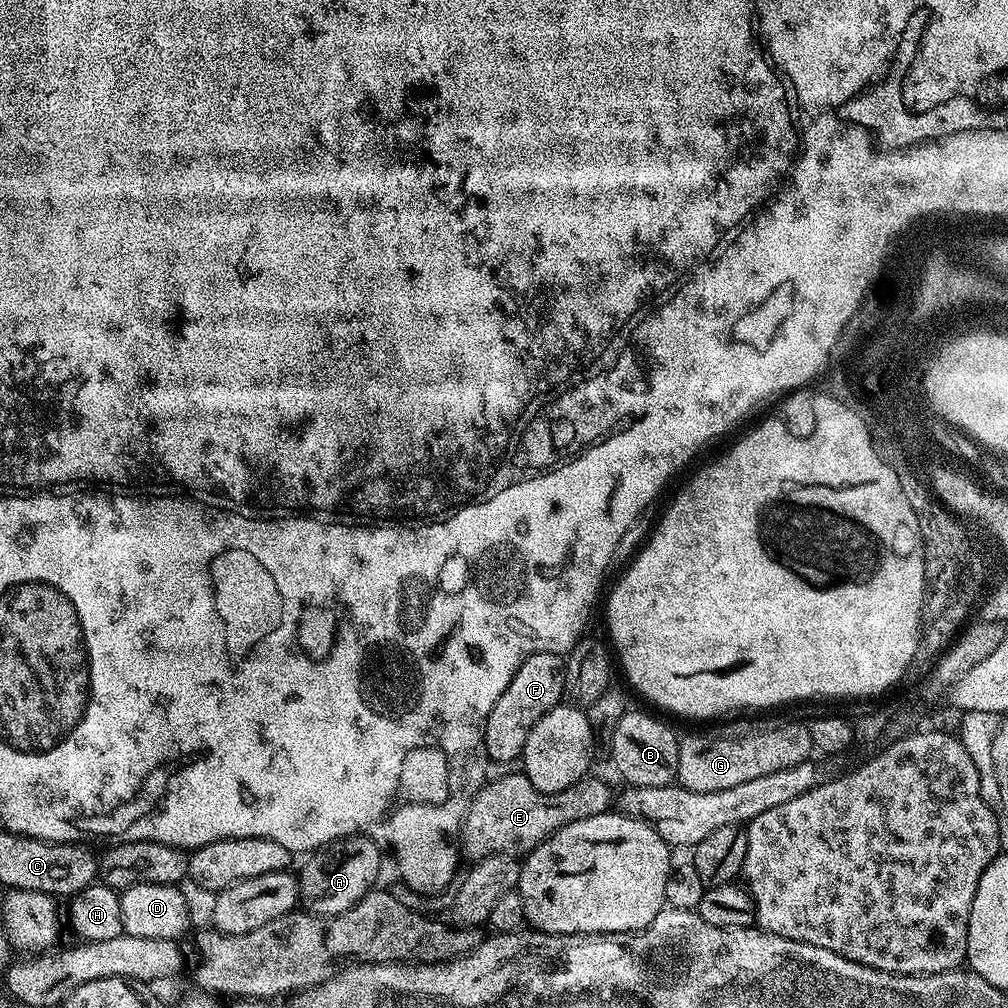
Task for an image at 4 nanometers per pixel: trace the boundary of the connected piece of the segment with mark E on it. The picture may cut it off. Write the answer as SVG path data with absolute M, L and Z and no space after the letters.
M515 772L514 774L510 774L509 776L499 776L496 780L488 780L485 783L484 787L478 790L478 794L475 798L470 802L470 806L468 807L468 812L464 815L464 825L460 828L460 838L459 845L462 849L463 855L465 857L469 856L469 861L479 862L481 860L485 860L487 856L510 856L513 858L523 858L528 855L528 853L532 852L536 849L541 842L545 840L550 834L554 834L561 828L562 826L566 826L570 822L582 822L582 818L594 818L598 814L602 814L603 812L609 811L611 802L614 800L614 792L612 796L612 792L607 788L606 785L603 784L600 780L595 780L595 775L589 774L584 777L584 779L579 780L578 782L574 782L574 786L566 786L566 790L562 790L561 792L540 792L535 786L530 782L530 778L526 775L521 774L520 772Z

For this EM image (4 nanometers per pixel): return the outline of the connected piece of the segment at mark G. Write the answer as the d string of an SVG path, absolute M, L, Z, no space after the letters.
M784 724L781 728L768 728L753 736L736 736L733 740L711 740L708 736L688 736L678 746L678 770L676 780L679 787L710 794L722 790L734 790L742 782L754 782L754 778L766 778L766 774L778 774L778 770L790 770L813 755L808 724Z

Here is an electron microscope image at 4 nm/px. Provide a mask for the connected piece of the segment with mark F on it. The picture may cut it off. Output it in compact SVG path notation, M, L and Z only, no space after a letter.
M534 654L518 666L514 678L510 678L510 686L502 690L502 698L494 702L494 710L486 718L484 745L491 762L514 762L524 755L526 738L530 738L530 730L538 726L538 722L550 710L554 710L565 699L564 665L565 657L561 654Z

